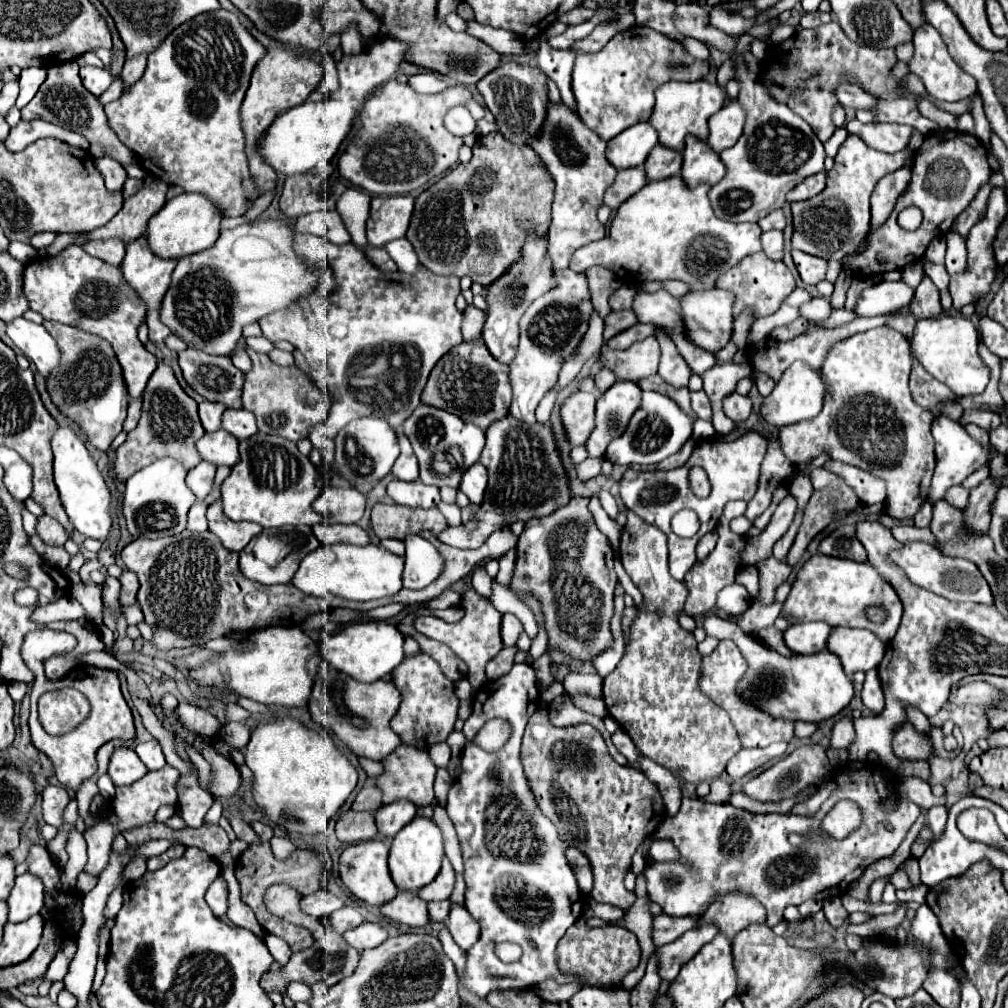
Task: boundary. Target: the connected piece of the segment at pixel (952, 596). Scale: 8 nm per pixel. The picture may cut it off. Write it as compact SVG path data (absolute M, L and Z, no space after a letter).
M925 541L903 543L901 549L895 549L889 553L889 559L905 571L911 583L927 591L933 591L949 601L973 601L973 603L985 603L985 605L993 603L991 589L985 583L985 577L979 573L975 563L969 563L969 559L953 559L949 555L941 555L939 549L935 549Z

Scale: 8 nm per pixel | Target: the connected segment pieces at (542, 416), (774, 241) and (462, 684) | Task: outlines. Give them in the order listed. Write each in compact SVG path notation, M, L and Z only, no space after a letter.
M547 393L543 397L543 401L537 407L537 421L539 423L547 423L549 421L549 415L551 415L551 409L553 409L555 399L557 399L557 393Z
M783 231L761 233L761 247L769 259L781 261L783 259Z
M461 679L461 681L455 683L455 693L457 693L459 699L473 699L475 689L471 687L471 683L467 679Z

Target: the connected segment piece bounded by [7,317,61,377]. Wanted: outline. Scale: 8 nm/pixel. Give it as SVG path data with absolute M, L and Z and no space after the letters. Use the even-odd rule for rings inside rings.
M17 317L7 323L7 335L23 351L23 355L35 363L43 377L47 377L49 371L59 365L61 351L43 325Z

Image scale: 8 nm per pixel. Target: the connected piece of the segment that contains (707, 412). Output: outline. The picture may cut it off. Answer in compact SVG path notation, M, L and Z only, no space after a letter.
M691 391L691 405L699 419L711 421L711 403L709 403L705 391Z

